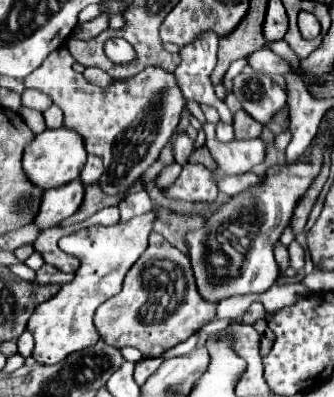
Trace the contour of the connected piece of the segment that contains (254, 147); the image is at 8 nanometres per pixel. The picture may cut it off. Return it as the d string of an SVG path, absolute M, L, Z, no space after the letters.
M207 122L203 126L207 134L207 148L215 160L215 170L213 170L213 182L217 184L225 176L249 172L255 164L263 162L265 156L265 144L259 138L253 138L249 142L219 142L215 134L211 134L211 124Z

